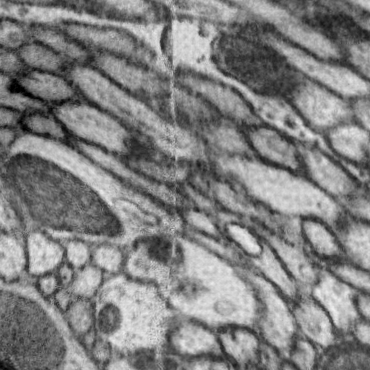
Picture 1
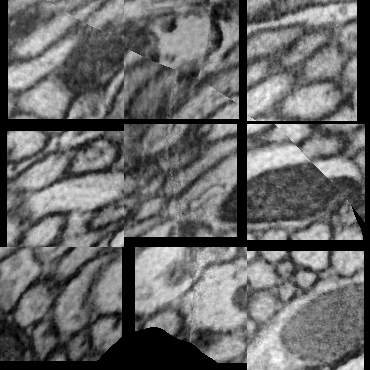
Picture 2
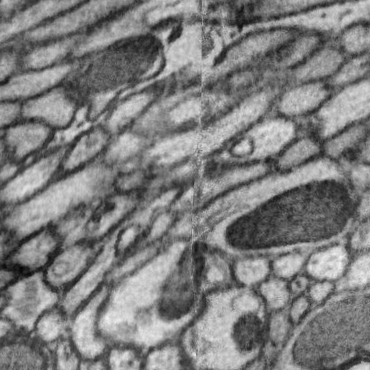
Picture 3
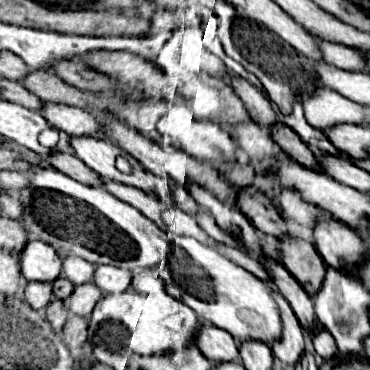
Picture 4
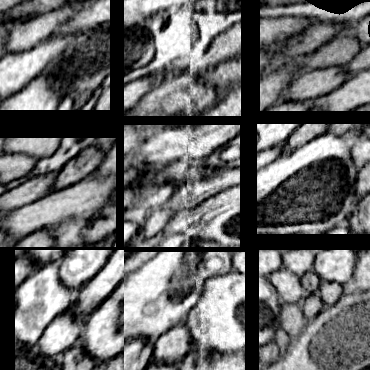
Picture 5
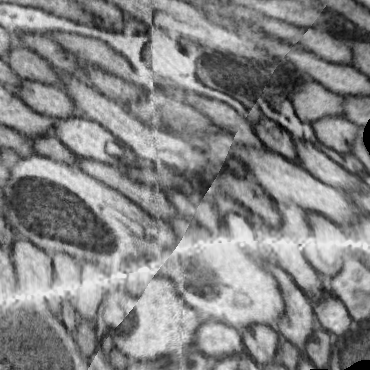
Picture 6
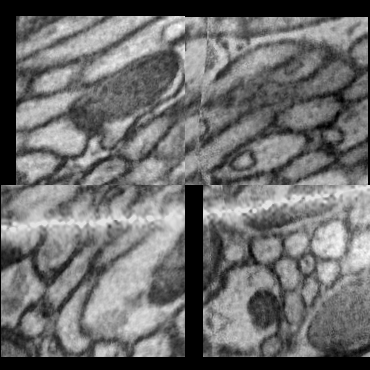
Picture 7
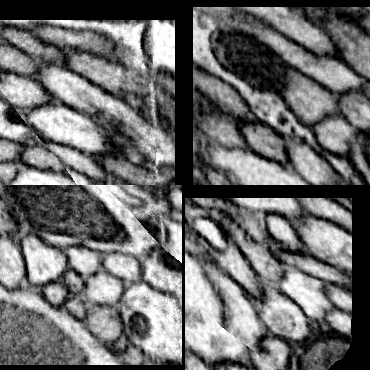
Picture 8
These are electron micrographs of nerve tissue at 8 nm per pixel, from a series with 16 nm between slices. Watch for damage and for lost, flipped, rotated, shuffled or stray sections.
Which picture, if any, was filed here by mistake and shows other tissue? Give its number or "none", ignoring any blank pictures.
none

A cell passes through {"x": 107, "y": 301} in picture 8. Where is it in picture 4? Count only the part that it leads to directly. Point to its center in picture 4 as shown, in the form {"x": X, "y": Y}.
{"x": 81, "y": 304}

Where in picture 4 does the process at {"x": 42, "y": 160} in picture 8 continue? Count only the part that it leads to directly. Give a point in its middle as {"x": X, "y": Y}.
{"x": 69, "y": 164}

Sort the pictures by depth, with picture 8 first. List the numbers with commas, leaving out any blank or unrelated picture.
8, 1, 2, 6, 5, 3, 7, 4

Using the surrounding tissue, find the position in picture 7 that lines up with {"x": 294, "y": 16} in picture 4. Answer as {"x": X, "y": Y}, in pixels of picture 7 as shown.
{"x": 104, "y": 48}

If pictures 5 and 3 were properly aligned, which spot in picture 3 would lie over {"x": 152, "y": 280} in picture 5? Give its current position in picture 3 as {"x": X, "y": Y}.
{"x": 148, "y": 285}

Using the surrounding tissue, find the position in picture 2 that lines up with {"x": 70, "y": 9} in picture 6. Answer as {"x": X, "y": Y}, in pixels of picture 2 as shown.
{"x": 284, "y": 4}

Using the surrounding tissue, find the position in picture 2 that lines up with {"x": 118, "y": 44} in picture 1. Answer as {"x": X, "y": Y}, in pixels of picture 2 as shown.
{"x": 258, "y": 46}

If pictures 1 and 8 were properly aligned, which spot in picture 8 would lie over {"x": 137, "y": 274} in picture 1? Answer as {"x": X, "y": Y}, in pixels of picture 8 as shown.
{"x": 158, "y": 284}

